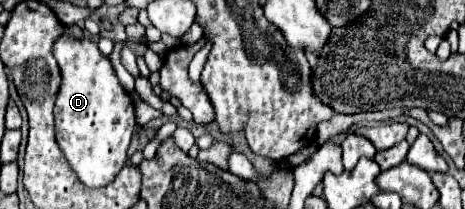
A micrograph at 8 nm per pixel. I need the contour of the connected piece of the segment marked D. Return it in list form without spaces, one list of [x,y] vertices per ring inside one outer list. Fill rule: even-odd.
[[[61,34],[57,42],[53,42],[53,56],[61,68],[61,86],[55,100],[57,144],[84,185],[90,188],[107,186],[123,168],[127,160],[127,148],[135,130],[135,106],[131,94],[117,80],[109,58],[103,56],[97,44],[87,36],[75,38],[71,34]]]

